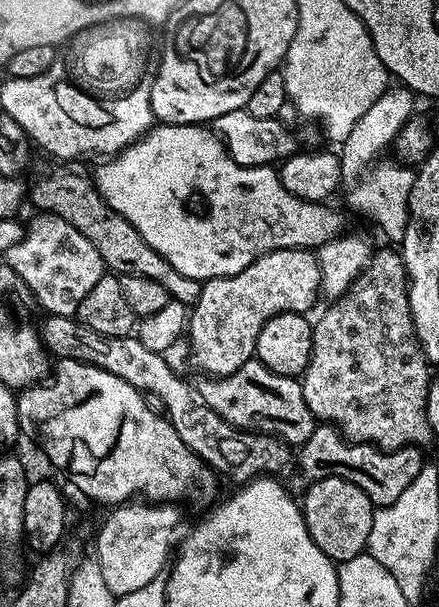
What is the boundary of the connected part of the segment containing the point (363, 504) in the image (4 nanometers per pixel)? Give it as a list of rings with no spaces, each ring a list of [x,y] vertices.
[[[324,478],[306,485],[305,499],[300,499],[301,514],[305,517],[305,527],[315,540],[319,552],[323,552],[332,562],[340,564],[351,560],[351,556],[366,553],[367,536],[370,536],[374,504],[363,492],[355,488],[351,480]]]

